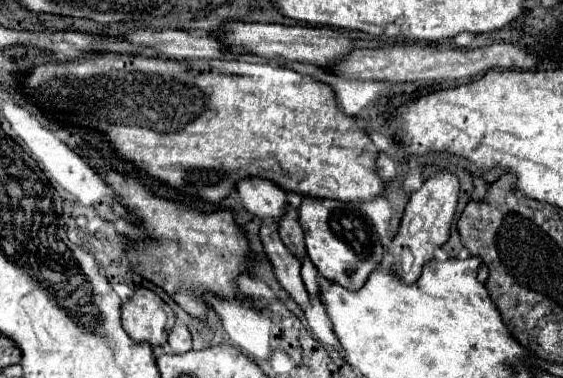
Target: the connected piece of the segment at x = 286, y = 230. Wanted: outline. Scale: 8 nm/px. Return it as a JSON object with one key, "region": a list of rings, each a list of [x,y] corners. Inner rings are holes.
{"region":[[[287,209],[287,213],[283,215],[281,219],[281,225],[279,225],[279,235],[283,239],[283,243],[287,245],[287,249],[299,259],[303,261],[307,257],[307,249],[303,245],[303,227],[299,225],[299,219],[297,219],[297,211],[295,209]]]}

